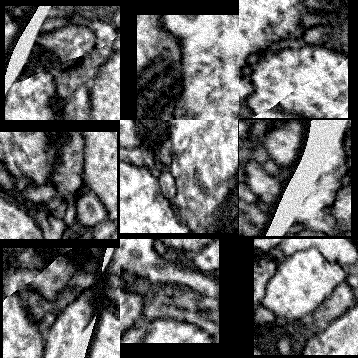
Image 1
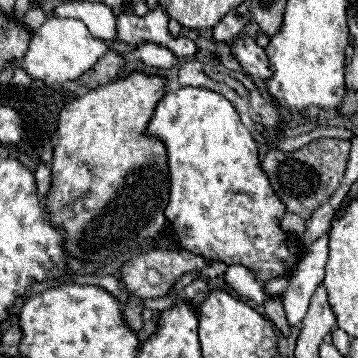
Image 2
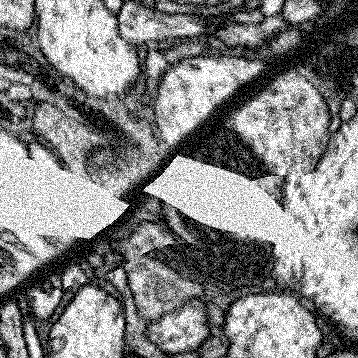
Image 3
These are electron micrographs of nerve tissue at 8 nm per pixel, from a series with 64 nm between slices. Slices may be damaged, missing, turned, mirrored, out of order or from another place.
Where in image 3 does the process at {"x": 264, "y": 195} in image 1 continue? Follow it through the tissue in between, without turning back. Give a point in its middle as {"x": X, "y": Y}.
{"x": 135, "y": 23}

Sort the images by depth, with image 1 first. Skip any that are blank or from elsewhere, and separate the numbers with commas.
1, 2, 3

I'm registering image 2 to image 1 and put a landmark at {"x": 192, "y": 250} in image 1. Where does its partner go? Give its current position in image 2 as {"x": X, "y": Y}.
{"x": 206, "y": 25}

